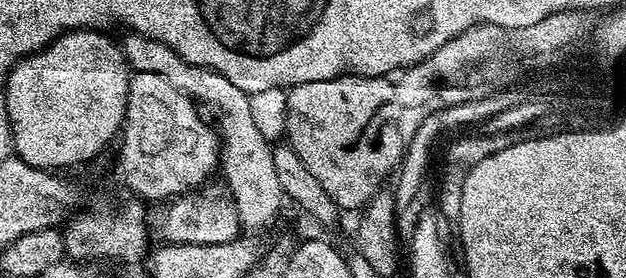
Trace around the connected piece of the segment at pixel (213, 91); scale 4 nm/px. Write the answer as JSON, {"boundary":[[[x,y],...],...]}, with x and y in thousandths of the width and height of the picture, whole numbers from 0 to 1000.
{"boundary":[[[203,115],[198,126],[198,137],[193,137],[196,198],[211,255],[251,259],[251,273],[260,273],[276,317],[310,360],[316,385],[339,432],[351,493],[351,608],[355,626],[359,626],[359,662],[375,727],[382,809],[396,845],[417,842],[417,831],[430,817],[441,784],[452,727],[455,730],[455,701],[439,615],[435,514],[412,471],[412,457],[403,428],[398,385],[399,342],[385,331],[375,302],[359,288],[359,273],[353,273],[351,263],[327,248],[326,237],[302,230],[289,201],[283,201],[276,187],[276,173],[270,173],[238,129],[225,129],[214,115]]]}

